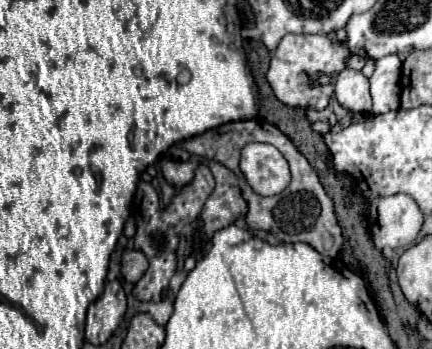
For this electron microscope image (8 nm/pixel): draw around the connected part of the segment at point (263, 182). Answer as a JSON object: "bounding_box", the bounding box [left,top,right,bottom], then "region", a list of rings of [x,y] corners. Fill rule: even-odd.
{"bounding_box":[241,144,291,196],"region":[[[249,144],[241,150],[241,172],[261,196],[275,196],[287,188],[291,174],[283,154],[269,144]]]}

